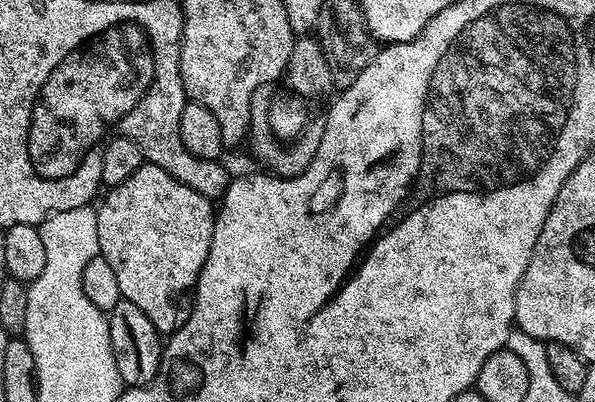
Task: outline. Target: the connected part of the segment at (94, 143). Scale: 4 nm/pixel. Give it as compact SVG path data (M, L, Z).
M126 20L126 28L114 34L80 37L80 46L72 46L50 70L46 86L42 82L38 88L38 108L30 134L30 150L38 170L54 178L85 173L90 150L102 150L106 137L117 127L116 116L136 104L148 76L152 76L152 60L144 48L144 32L136 24Z

